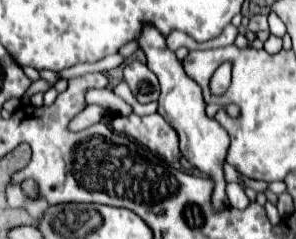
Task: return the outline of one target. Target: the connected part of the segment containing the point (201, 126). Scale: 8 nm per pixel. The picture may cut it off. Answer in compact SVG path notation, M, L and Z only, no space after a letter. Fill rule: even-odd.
M147 28L147 32L141 32L141 50L147 54L147 66L151 72L157 74L161 82L161 96L159 96L159 114L177 130L179 144L183 156L203 170L207 176L215 180L215 192L213 192L213 206L215 208L227 208L227 196L225 196L225 178L223 178L223 162L229 148L229 136L227 132L205 114L205 102L201 96L201 88L189 76L185 76L181 62L175 58L173 52L165 46L165 36L161 36L155 28Z

